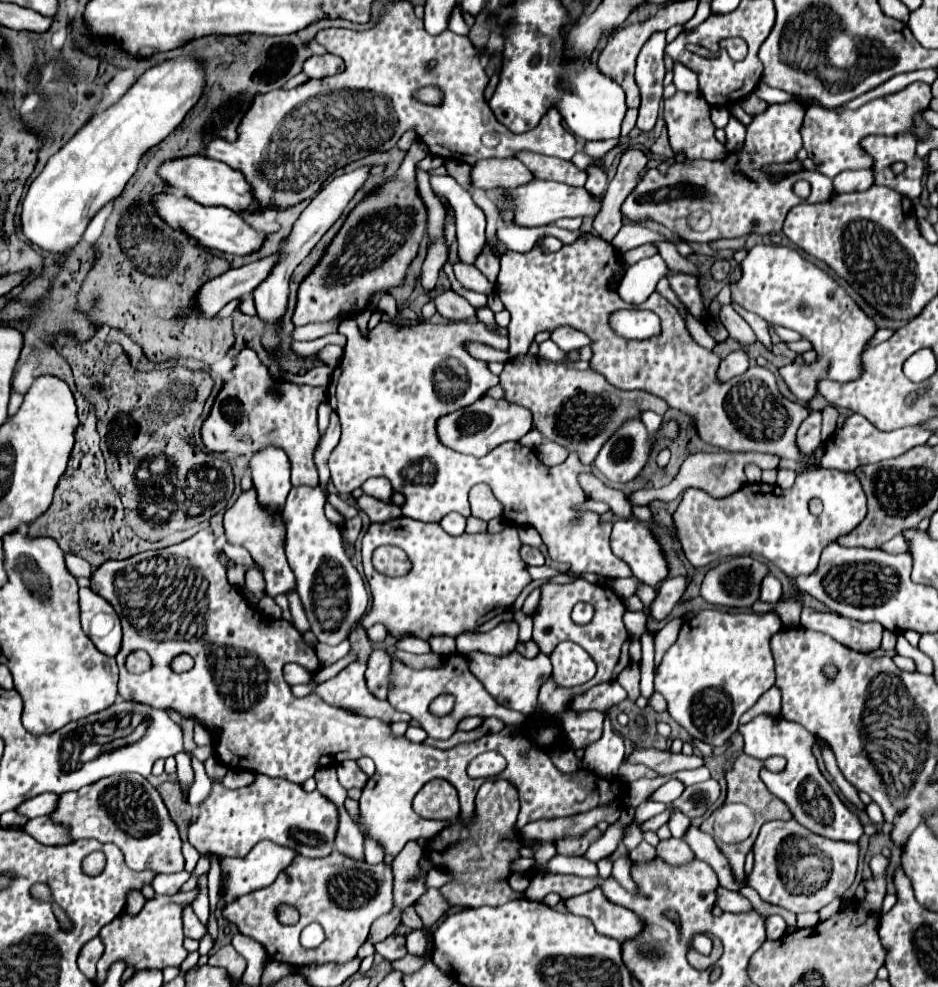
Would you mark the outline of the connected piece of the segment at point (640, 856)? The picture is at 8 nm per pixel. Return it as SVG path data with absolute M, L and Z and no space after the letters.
M640 842L632 852L630 852L630 860L632 862L636 862L636 864L646 864L648 860L652 860L652 858L656 858L656 848L652 848L648 842Z

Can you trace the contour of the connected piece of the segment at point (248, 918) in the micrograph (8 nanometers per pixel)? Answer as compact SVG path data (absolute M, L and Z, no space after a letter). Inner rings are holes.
M334 850L328 858L304 858L304 856L296 856L276 878L276 882L272 882L272 886L244 894L236 900L230 900L224 904L222 916L234 924L238 928L240 934L254 938L256 942L260 942L268 956L272 960L282 960L288 962L292 966L302 966L308 962L316 962L316 964L326 964L326 962L350 962L352 958L356 958L358 948L366 942L370 924L386 914L392 908L392 868L388 864L368 864L368 862L356 862L350 860L346 856L342 856L338 850ZM280 904L288 904L294 906L300 912L300 922L296 926L284 926L278 922L278 906ZM310 922L318 922L324 932L326 932L326 940L318 946L318 948L304 948L300 944L300 932L304 926L308 926Z

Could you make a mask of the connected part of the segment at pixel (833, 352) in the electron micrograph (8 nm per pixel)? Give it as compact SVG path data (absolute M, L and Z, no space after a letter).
M770 244L754 246L744 262L740 262L740 270L742 276L730 284L732 302L762 316L770 324L800 332L814 344L814 350L820 356L820 360L810 366L794 364L780 368L782 380L798 400L808 402L814 396L820 378L848 382L860 376L860 354L864 352L868 338L874 336L876 324L826 272L802 258L796 250Z

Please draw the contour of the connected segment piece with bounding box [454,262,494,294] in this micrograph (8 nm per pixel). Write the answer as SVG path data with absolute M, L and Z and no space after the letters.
M464 262L454 264L454 274L456 274L456 280L468 290L482 292L482 294L490 294L494 290L492 284L484 278L484 274L480 270L476 270L476 266L472 266L472 264L464 264Z

